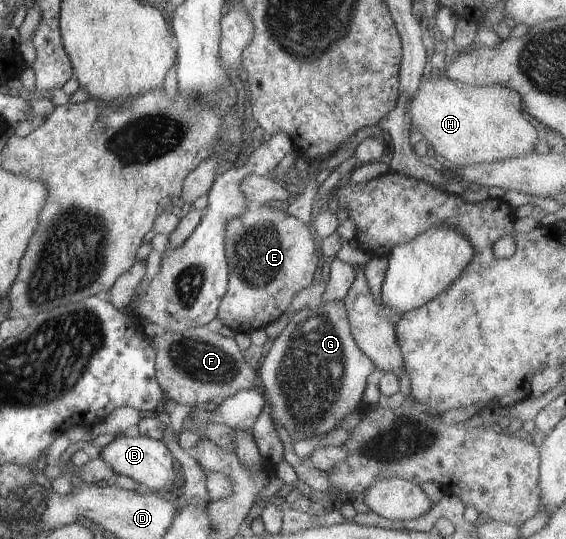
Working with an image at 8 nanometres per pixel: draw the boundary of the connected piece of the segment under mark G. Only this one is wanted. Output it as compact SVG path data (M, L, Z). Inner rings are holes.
M343 301L320 303L312 310L302 308L289 316L288 323L269 346L258 372L262 381L263 396L270 408L269 416L288 434L312 438L324 436L339 428L340 422L353 410L360 408L361 396L366 386L366 376L374 370L373 362L366 358L351 335Z

